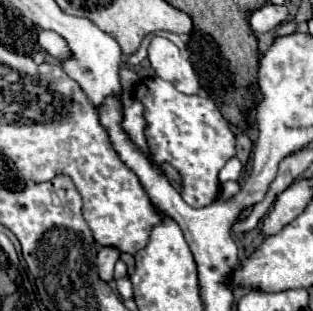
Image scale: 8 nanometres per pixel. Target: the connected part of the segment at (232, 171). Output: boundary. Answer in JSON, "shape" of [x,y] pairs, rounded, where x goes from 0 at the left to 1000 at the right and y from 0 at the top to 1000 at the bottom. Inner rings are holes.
{"shape":[[[738,505],[738,511],[725,518],[725,531],[706,543],[700,582],[706,582],[706,588],[719,588],[719,582],[732,582],[732,576],[764,576],[764,563],[770,563],[770,543],[776,543],[770,518],[764,518],[757,505]]]}

